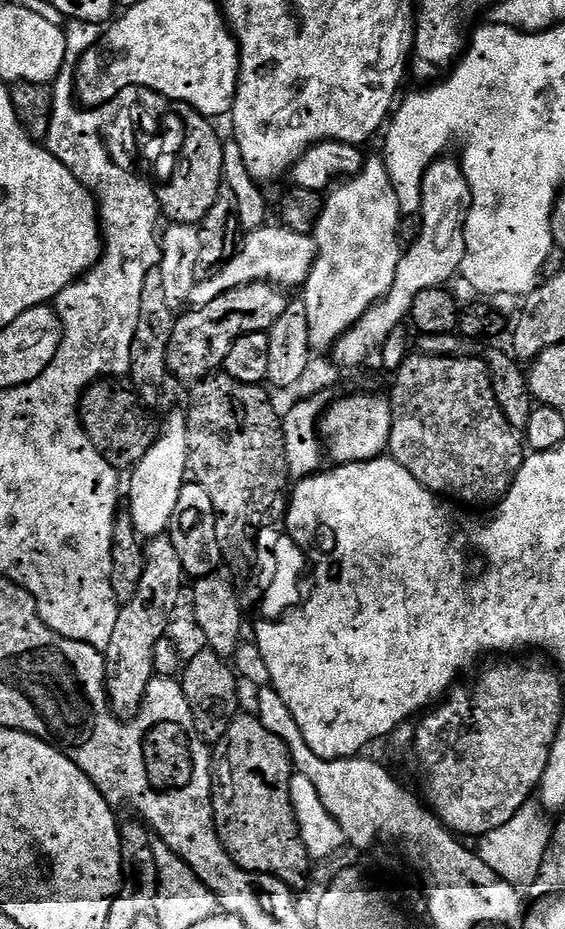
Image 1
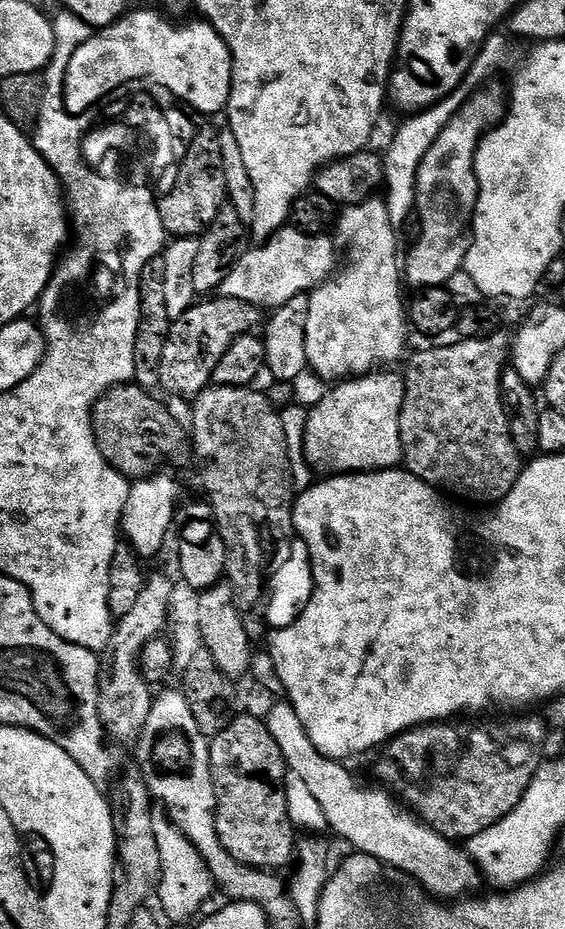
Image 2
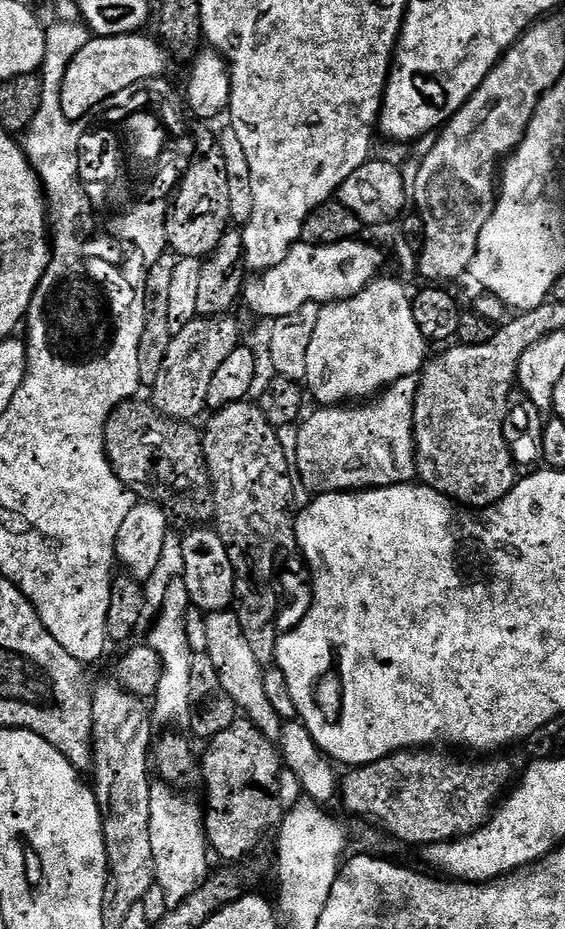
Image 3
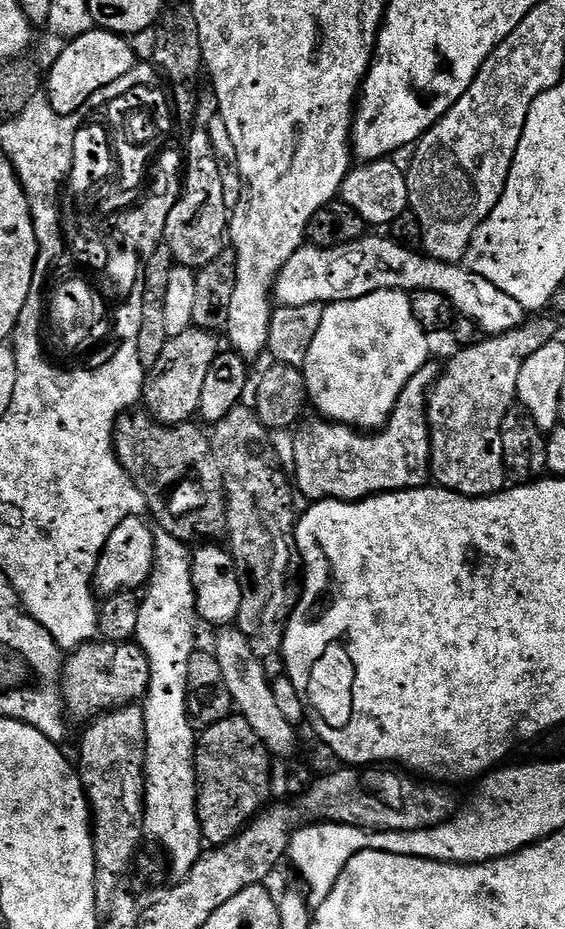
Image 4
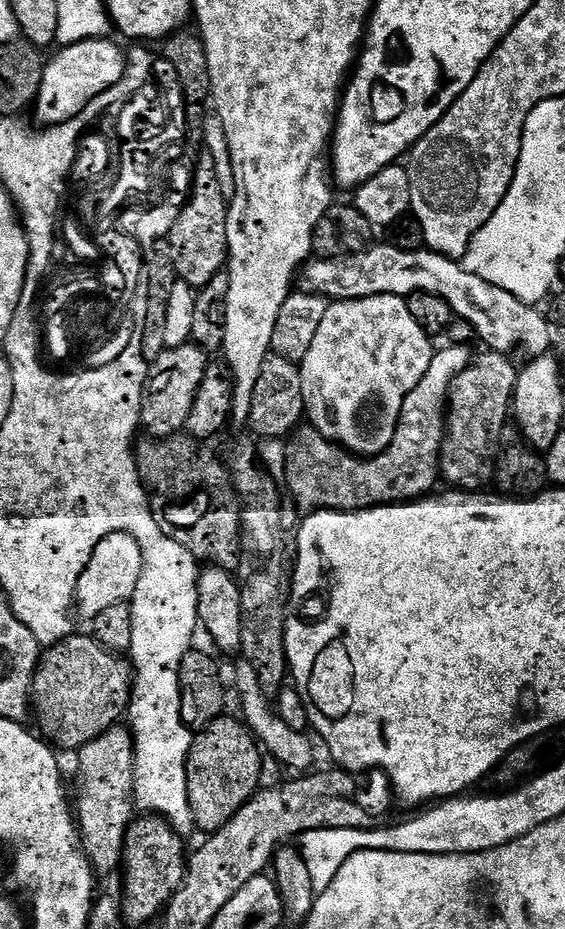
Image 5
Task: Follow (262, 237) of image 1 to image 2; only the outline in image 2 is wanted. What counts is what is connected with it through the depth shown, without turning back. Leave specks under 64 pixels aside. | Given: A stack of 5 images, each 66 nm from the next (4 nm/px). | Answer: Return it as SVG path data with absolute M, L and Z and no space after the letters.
M295 226L281 228L256 246L260 248L249 247L241 255L240 261L230 270L226 282L220 284L219 295L226 300L240 300L264 310L275 310L301 294L311 293L337 271L337 241L332 241L330 237L328 234L309 236Z

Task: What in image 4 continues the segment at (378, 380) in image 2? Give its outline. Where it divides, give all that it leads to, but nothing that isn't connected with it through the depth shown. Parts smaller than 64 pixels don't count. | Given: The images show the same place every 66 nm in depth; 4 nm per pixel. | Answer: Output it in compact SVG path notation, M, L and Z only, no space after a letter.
M430 362L426 366L422 366L422 370L418 370L418 374L414 374L410 378L410 382L402 390L400 400L396 404L392 417L388 419L388 425L377 431L375 434L361 434L355 428L348 428L344 424L334 424L323 418L315 418L316 420L305 419L303 423L295 429L296 441L292 444L292 464L296 467L296 476L294 472L294 488L297 493L300 492L308 499L308 502L317 500L347 500L355 502L357 500L366 500L369 496L378 496L381 492L405 492L408 488L423 488L430 480L430 461L432 459L432 441L428 430L428 393L432 391L432 387L436 385L436 380L442 371L441 365L436 362Z

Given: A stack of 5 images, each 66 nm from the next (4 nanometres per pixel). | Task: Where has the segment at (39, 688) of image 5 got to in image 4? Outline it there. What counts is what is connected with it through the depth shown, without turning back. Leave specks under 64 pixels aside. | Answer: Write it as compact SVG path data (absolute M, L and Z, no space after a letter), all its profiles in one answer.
M136 642L83 644L64 662L62 691L67 715L71 719L73 716L76 720L88 722L114 708L127 708L133 702L143 701L148 694L150 674L150 662Z

